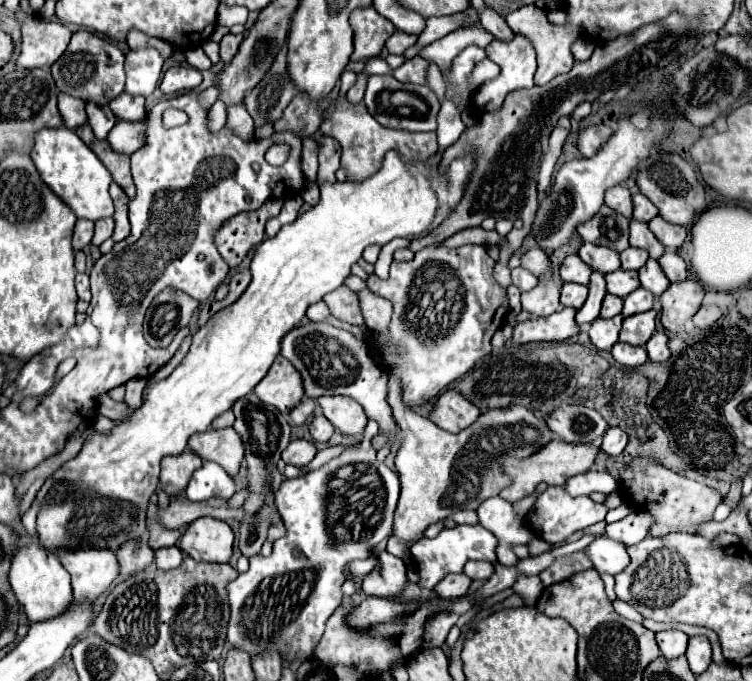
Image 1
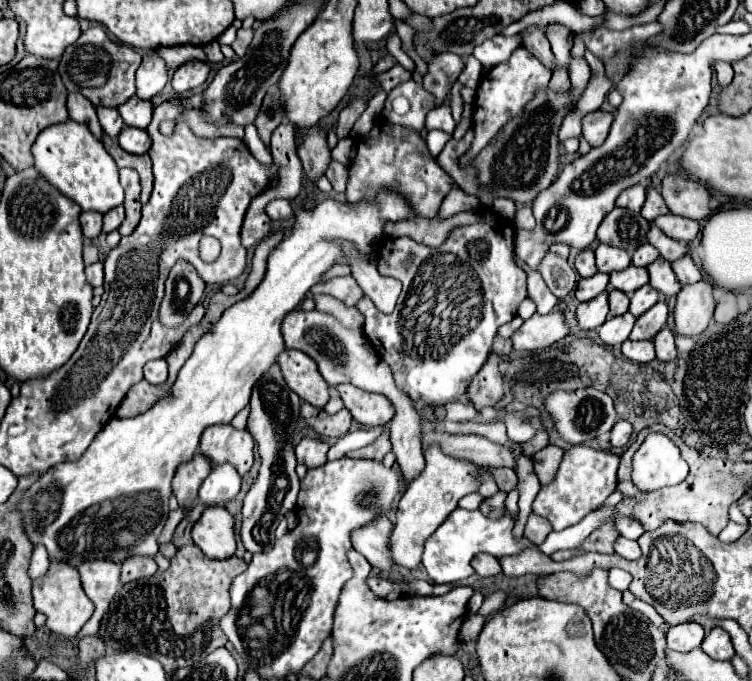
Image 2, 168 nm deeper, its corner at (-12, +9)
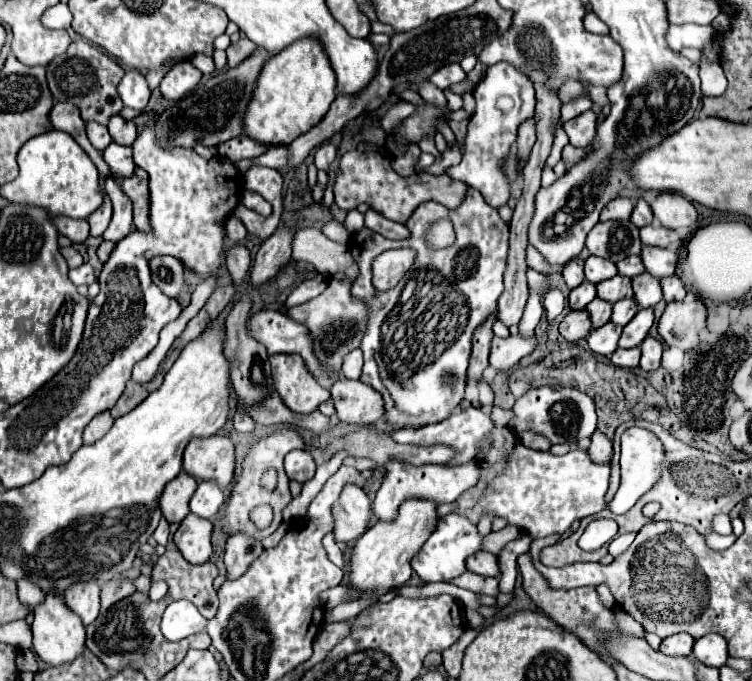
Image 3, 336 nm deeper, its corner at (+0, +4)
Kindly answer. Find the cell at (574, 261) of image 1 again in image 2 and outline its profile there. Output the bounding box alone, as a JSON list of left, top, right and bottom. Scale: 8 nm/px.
[576,250,598,278]

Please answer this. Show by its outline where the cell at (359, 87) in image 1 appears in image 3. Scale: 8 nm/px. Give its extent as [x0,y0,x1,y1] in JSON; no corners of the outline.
[314,143,338,171]

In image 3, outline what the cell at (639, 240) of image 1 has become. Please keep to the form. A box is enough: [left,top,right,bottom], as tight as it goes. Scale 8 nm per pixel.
[640,245,678,279]

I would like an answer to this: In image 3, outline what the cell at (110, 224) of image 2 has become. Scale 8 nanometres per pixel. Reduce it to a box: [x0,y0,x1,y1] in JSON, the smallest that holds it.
[88,197,112,237]

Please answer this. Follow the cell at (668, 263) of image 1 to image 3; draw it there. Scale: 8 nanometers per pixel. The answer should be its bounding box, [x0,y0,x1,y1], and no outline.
[660,275,686,301]

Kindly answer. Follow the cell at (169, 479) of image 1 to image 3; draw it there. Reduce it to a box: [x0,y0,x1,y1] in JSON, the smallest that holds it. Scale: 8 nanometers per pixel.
[160,471,196,523]

